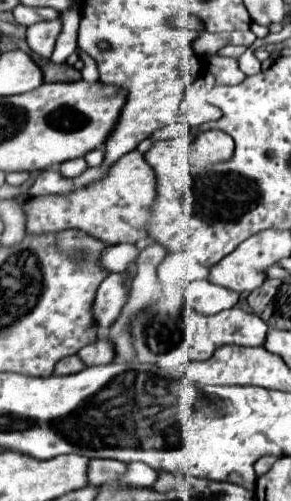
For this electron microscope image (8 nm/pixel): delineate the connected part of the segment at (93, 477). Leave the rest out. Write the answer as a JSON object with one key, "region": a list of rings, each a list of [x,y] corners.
{"region":[[[91,459],[87,467],[87,479],[89,485],[105,485],[111,481],[117,481],[121,473],[125,473],[125,463],[121,461],[111,461],[111,459]]]}

